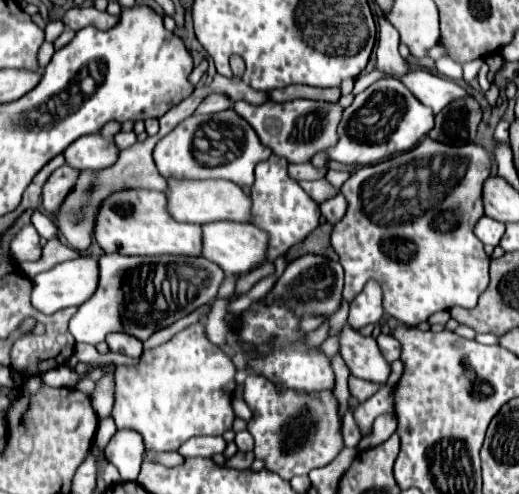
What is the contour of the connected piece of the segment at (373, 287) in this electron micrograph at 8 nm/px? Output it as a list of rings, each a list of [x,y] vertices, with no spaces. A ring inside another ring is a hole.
[[[368,281],[360,295],[350,303],[348,325],[354,329],[362,329],[370,323],[378,323],[382,319],[382,289],[376,281]]]

